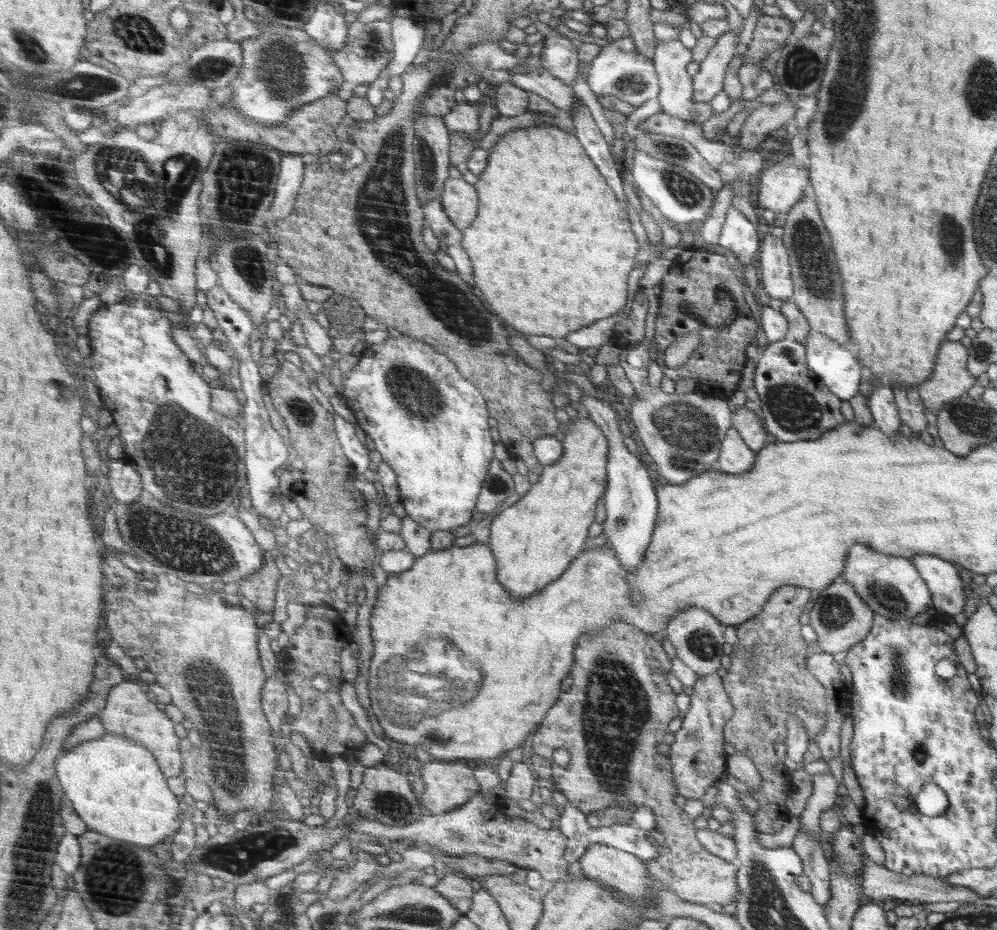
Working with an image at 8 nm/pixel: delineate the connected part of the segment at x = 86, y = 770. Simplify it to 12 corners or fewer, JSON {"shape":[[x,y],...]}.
{"shape":[[108,732],[58,775],[90,831],[148,847],[184,824],[154,753]]}

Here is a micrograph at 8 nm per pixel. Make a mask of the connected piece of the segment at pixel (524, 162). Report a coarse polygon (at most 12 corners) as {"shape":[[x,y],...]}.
{"shape":[[501,135],[464,230],[516,330],[619,312],[638,240],[576,136]]}

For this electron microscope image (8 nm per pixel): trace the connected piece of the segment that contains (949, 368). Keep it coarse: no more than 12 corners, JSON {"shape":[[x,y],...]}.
{"shape":[[960,341],[942,343],[934,378],[917,386],[936,414],[962,398],[977,377]]}

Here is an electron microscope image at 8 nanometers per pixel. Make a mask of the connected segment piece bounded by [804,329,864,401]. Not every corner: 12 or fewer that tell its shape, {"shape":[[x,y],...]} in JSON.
{"shape":[[810,329],[807,365],[841,400],[864,375],[833,338]]}

